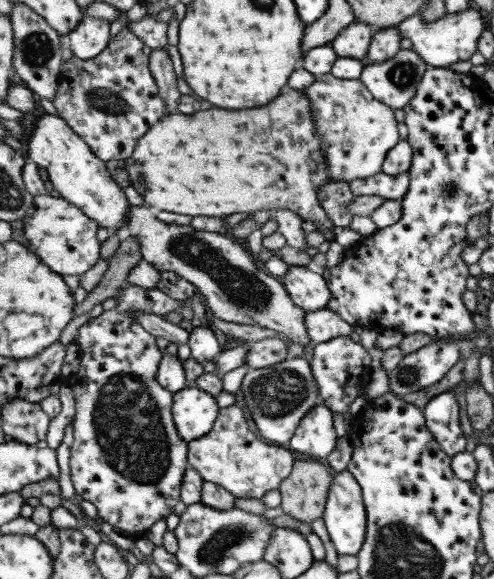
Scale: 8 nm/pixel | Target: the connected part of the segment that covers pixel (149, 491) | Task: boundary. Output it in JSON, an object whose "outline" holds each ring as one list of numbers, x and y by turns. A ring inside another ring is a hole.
{"outline":[[125,284,121,292,115,308,92,318,78,329,77,344,81,357,76,372,79,384,72,388,76,396,76,417,71,424,74,440,69,466,75,491,97,508,98,517,103,522,124,534,139,535,150,532,157,522,167,520,182,501,184,476,189,467,189,442,176,427,172,411,174,392,163,388,156,377,164,351,159,350,157,338,136,321,133,313,180,313,184,305,190,304,189,300,175,300,162,290,134,284]]}

